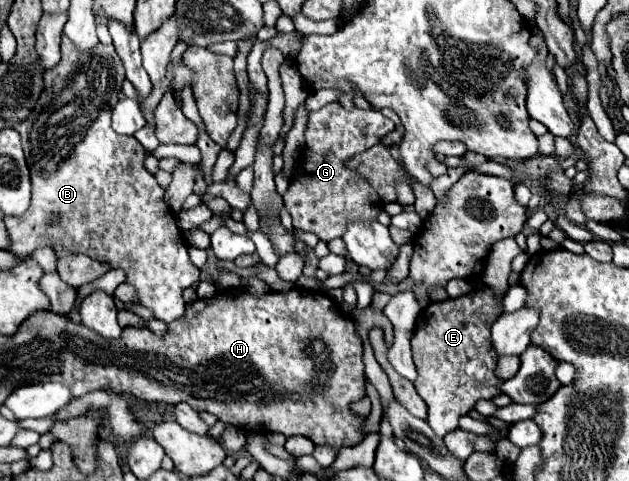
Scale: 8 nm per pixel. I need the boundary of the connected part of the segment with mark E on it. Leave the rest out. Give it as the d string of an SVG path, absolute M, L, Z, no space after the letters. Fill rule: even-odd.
M487 285L459 299L431 303L419 313L415 335L411 339L413 361L419 373L415 389L429 407L429 427L437 437L445 437L457 429L459 417L469 413L479 399L501 395L499 385L503 381L493 373L497 355L489 345L491 323L501 313L503 307Z

